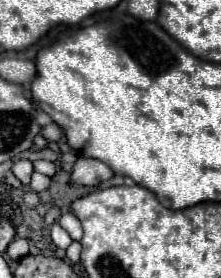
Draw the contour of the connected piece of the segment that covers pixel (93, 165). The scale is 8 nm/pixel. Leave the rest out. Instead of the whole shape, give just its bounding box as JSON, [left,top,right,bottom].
[71,156,113,186]

